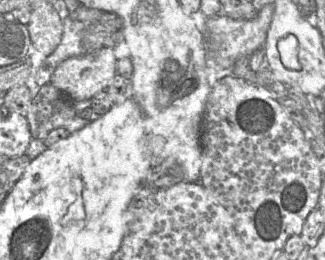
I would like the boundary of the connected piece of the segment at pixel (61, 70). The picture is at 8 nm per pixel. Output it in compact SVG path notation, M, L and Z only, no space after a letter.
M104 47L95 53L67 58L53 71L50 82L72 101L91 99L117 74L114 49Z

